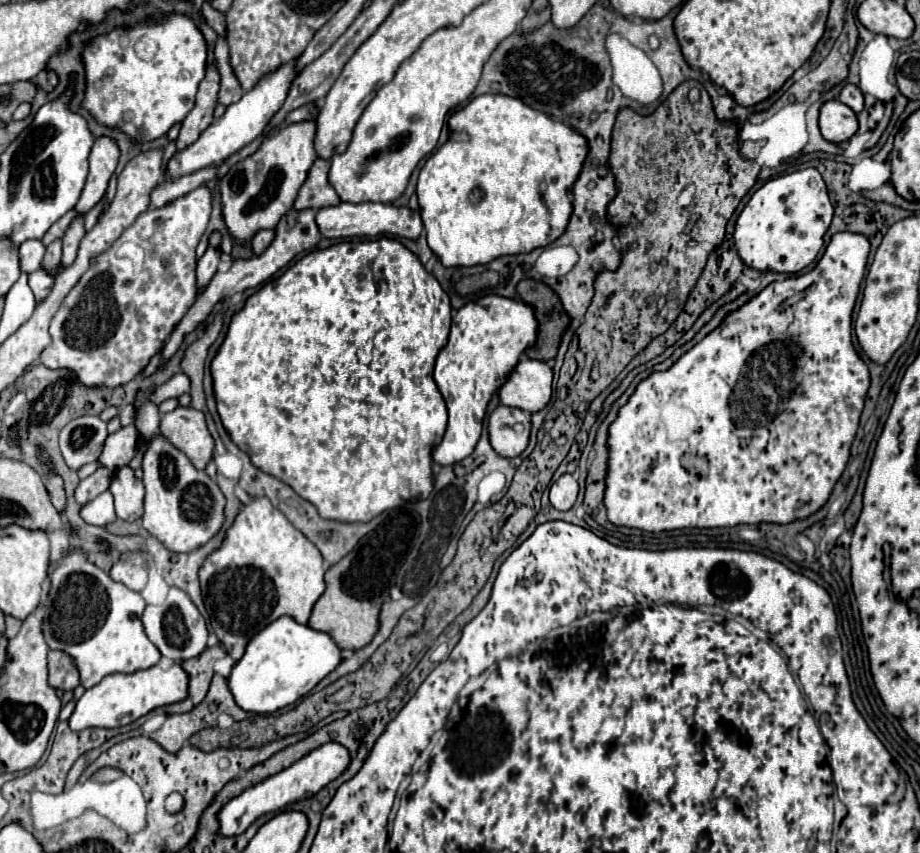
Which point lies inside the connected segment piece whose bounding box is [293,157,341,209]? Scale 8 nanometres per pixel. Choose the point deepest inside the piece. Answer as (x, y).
(316, 192)

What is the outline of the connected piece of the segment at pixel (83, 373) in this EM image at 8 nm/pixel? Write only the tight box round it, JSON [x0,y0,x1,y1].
[39,185,211,387]

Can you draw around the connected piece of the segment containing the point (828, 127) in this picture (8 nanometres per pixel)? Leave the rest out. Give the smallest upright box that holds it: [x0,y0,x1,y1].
[819,101,857,143]

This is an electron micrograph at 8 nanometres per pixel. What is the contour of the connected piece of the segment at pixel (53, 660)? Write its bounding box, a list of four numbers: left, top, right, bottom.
[49,651,79,691]

